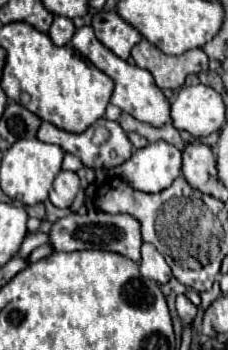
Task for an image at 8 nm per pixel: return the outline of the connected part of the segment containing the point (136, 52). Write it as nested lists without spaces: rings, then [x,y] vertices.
[[[141,39],[133,51],[131,51],[137,67],[147,69],[159,89],[179,89],[185,83],[185,77],[189,73],[201,73],[207,71],[207,55],[203,49],[191,49],[183,55],[165,55],[155,45],[151,45],[147,39]]]

